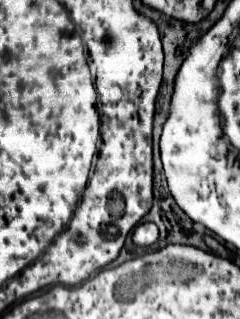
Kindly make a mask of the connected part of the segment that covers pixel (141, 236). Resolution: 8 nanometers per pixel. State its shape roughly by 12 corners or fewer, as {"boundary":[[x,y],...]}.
{"boundary":[[151,222],[139,224],[133,232],[135,246],[151,246],[159,228]]}

